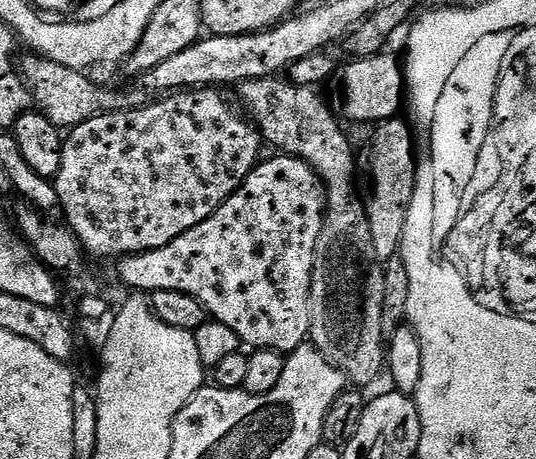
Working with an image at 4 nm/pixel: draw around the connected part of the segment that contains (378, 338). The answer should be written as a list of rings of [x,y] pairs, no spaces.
[[[277,75],[243,81],[235,86],[234,93],[241,97],[261,138],[276,148],[273,150],[307,162],[324,187],[324,222],[312,268],[310,341],[331,365],[343,371],[353,386],[365,387],[386,369],[384,304],[388,301],[388,281],[372,242],[368,206],[363,200],[356,201],[356,157],[352,145],[331,107],[311,85],[299,85],[287,76]]]

